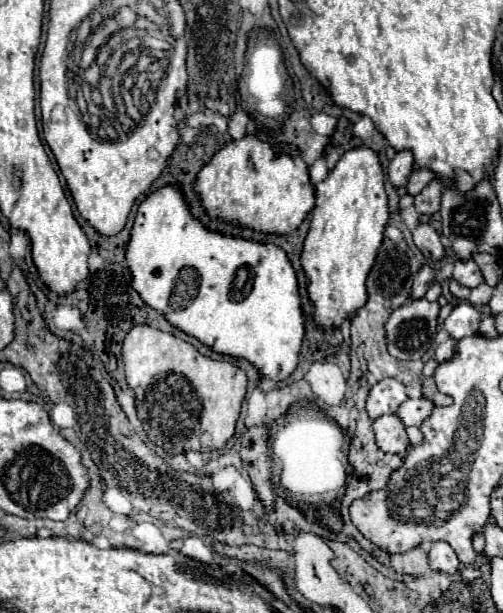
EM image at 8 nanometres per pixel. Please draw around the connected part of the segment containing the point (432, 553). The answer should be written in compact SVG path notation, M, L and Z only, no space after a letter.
M437 541L437 543L431 543L431 549L429 549L429 565L433 571L453 575L459 571L461 563L449 543Z

